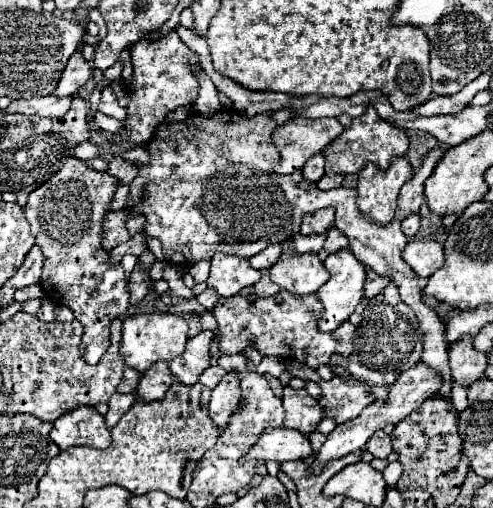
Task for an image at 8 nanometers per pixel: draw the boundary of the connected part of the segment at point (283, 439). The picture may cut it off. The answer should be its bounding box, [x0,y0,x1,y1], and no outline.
[244,429,312,461]

